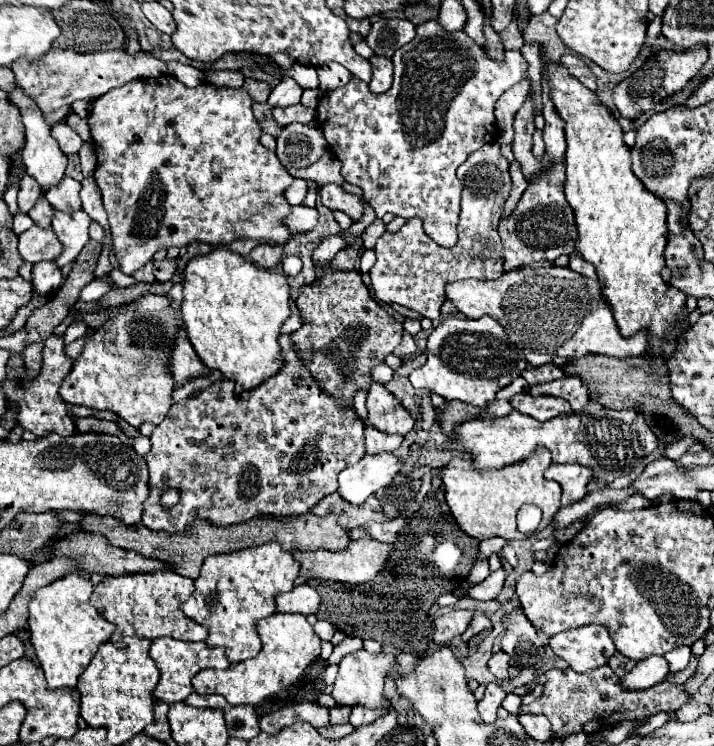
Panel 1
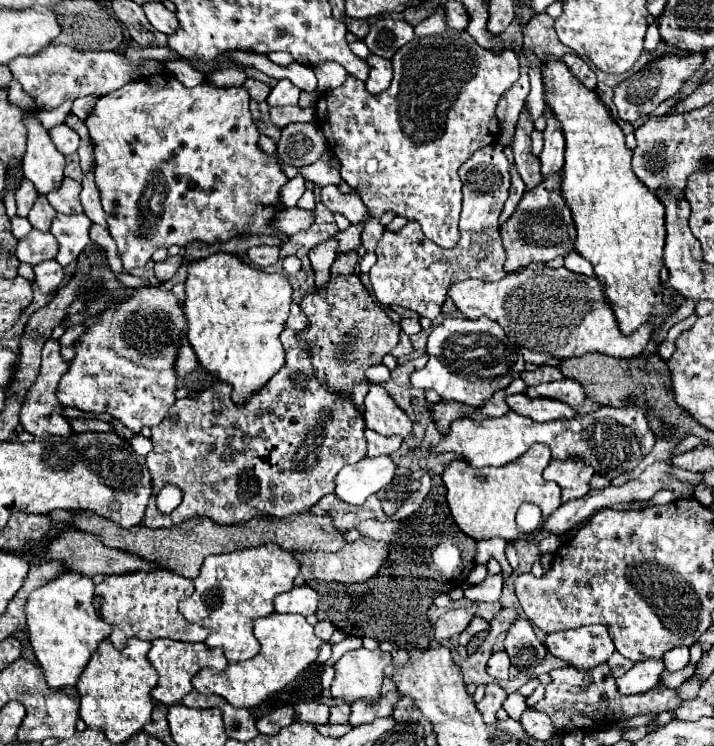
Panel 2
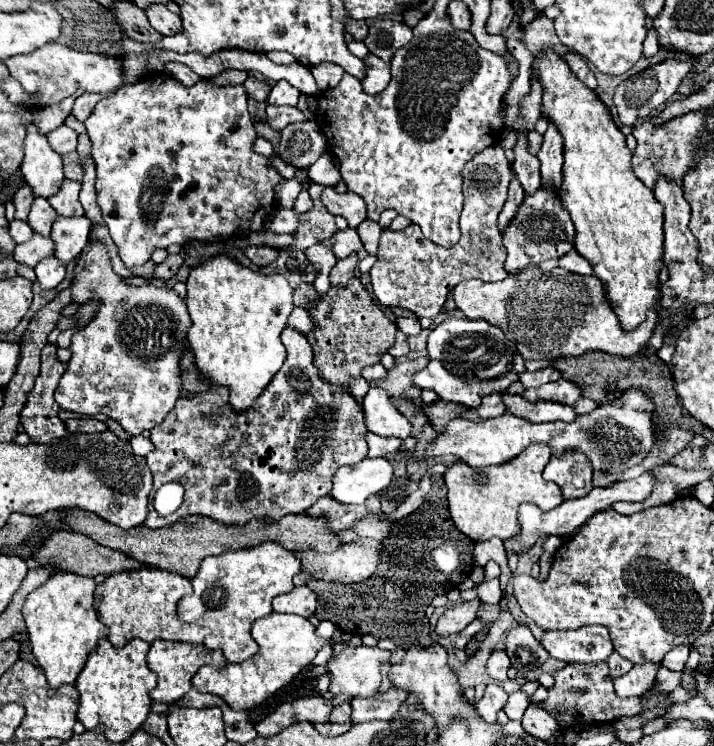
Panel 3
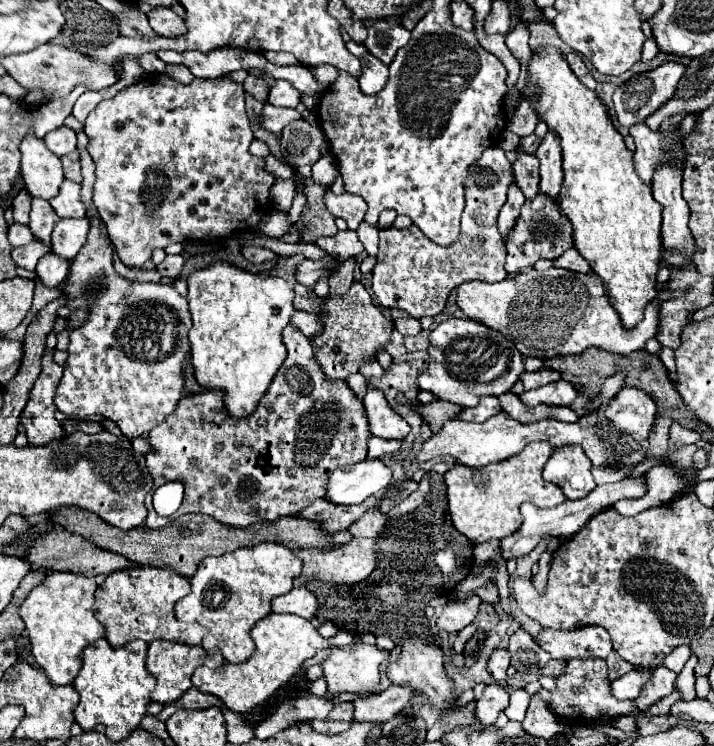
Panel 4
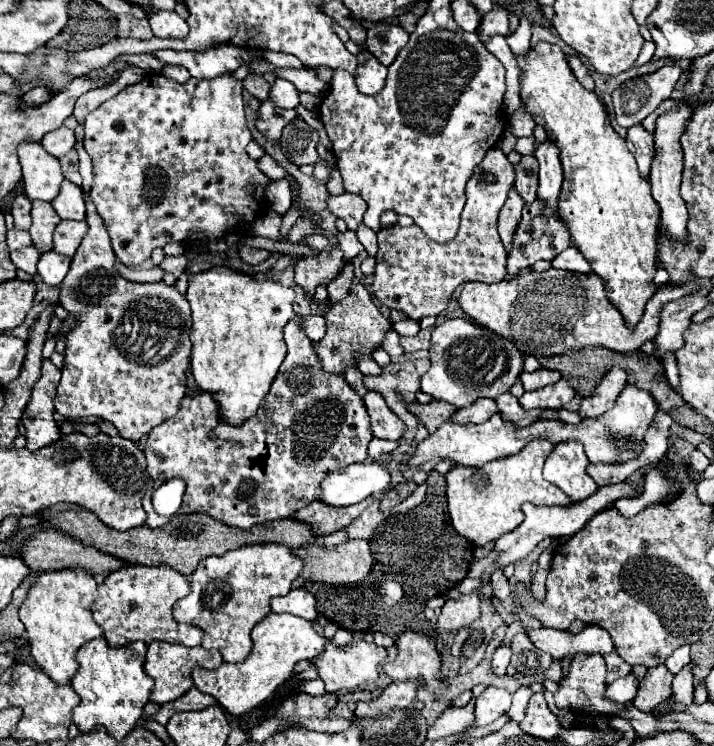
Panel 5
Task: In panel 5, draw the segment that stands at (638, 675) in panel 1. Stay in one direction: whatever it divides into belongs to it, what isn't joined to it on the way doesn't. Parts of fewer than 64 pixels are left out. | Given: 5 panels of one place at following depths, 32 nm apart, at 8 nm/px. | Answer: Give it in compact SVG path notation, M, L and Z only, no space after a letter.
M628 674L628 676L622 676L622 678L614 680L612 684L608 684L606 696L608 696L608 700L612 700L612 702L624 704L624 702L634 700L638 686L640 686L640 680L638 680L634 674Z

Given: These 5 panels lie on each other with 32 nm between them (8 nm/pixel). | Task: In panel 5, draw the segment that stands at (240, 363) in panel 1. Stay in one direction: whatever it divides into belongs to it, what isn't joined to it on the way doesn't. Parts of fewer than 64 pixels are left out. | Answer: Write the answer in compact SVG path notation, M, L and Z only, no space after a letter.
M230 268L194 274L186 292L192 308L192 376L200 390L212 394L222 422L240 426L266 398L286 356L282 328L294 316L294 290L278 282L258 282Z

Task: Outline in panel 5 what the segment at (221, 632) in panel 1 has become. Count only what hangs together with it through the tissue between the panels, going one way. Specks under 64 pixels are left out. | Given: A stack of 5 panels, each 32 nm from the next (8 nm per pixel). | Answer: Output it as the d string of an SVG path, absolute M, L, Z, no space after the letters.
M260 544L260 546L244 546L232 552L226 552L222 556L208 556L204 558L196 572L190 574L190 586L192 592L178 600L174 604L174 620L192 624L204 630L202 646L206 650L218 650L224 658L224 662L242 662L250 650L252 650L252 640L250 640L250 630L270 614L270 600L274 596L286 596L292 588L292 582L300 576L302 572L302 560L294 554L294 550L282 546L282 544Z

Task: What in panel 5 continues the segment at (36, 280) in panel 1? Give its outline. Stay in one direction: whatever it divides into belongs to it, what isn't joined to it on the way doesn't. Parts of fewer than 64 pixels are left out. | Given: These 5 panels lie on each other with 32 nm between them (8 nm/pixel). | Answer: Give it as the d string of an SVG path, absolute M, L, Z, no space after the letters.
M54 250L44 252L38 260L38 274L42 276L42 280L48 286L58 286L64 276L68 274L68 266L70 266L70 258L68 256L60 256Z

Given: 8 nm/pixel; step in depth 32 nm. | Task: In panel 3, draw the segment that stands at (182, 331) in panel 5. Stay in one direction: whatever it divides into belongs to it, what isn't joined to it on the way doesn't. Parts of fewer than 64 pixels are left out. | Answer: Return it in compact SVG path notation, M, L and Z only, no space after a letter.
M94 236L76 258L70 288L72 304L98 302L98 310L86 328L72 336L72 356L54 394L60 410L82 416L102 412L120 422L128 436L152 430L180 398L180 360L188 348L186 334L192 324L186 300L166 286L126 284L112 270L108 248Z

